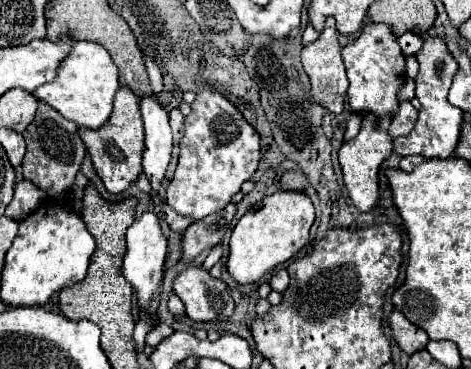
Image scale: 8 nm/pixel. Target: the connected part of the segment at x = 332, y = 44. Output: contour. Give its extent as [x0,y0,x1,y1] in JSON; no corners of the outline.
[302,18,348,112]

